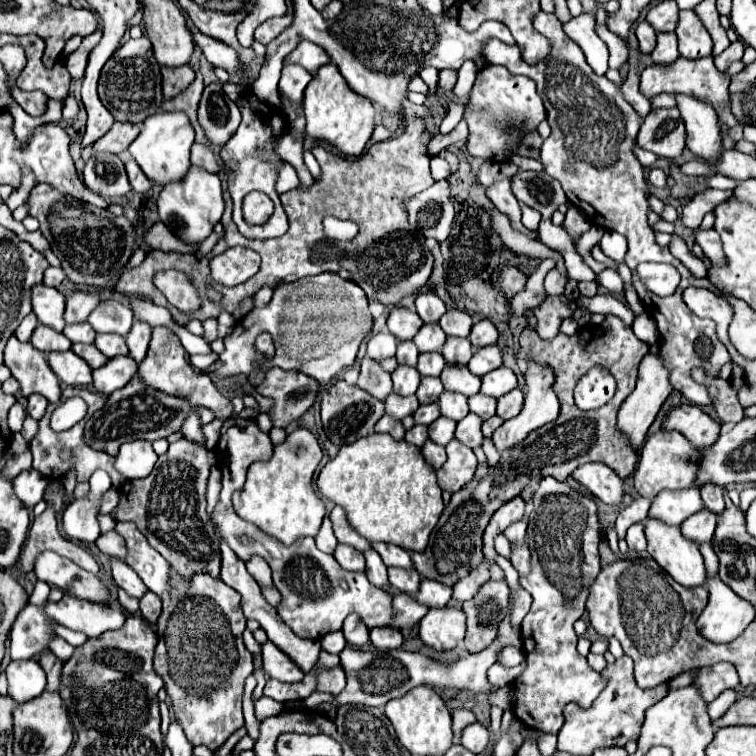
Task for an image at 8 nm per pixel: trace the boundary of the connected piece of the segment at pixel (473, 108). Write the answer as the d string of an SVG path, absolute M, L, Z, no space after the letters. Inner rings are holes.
M484 66L478 70L470 104L464 112L464 120L468 122L470 136L468 136L468 154L492 162L508 162L508 154L512 146L518 146L518 140L534 132L542 120L546 120L546 110L536 94L536 84L526 76L514 76L504 66ZM510 128L518 130L518 138L510 136Z

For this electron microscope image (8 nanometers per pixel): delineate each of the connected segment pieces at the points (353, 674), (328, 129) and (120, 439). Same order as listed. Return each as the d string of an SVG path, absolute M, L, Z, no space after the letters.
M496 556L496 564L504 570L506 574L506 582L510 588L510 598L508 598L508 614L502 620L502 626L498 630L496 642L492 646L488 646L486 650L478 652L478 654L468 654L458 658L458 662L454 662L454 666L442 666L442 662L434 662L434 658L426 658L420 652L406 652L406 650L388 650L388 652L380 652L380 650L360 650L360 648L352 648L346 646L340 652L340 662L344 666L348 684L342 692L342 696L334 698L340 700L340 704L364 704L364 706L384 706L386 702L390 702L392 698L400 698L402 694L410 692L414 686L432 686L432 688L452 688L452 690L468 690L468 692L494 692L496 686L492 686L486 680L486 670L496 662L496 654L498 650L502 650L504 646L516 646L522 648L522 636L514 632L512 624L510 624L510 614L512 614L512 602L514 602L514 594L522 588L518 582L518 572L514 570L514 566L508 562L508 558L504 556Z
M330 62L316 72L316 76L306 86L302 106L306 114L306 134L310 138L336 146L344 156L356 158L362 154L374 130L376 108L368 98L362 98L360 94L350 90L350 86L346 86L346 80L342 78L338 66Z
M134 376L124 388L110 394L106 406L86 422L84 442L94 450L102 450L110 456L116 456L118 448L124 442L136 438L154 442L156 438L166 438L172 432L178 432L182 428L186 414L190 414L190 404L186 402L186 398L174 398L170 394L162 394L160 390L146 386L138 376Z

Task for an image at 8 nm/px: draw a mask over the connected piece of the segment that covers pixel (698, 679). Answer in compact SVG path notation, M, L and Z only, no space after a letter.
M718 662L714 666L698 668L692 684L700 690L700 694L706 702L712 702L722 690L738 686L738 674L732 664Z

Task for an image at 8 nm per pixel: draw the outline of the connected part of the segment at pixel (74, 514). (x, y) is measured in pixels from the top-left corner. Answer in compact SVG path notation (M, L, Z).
M94 472L88 496L76 498L62 510L62 528L70 540L90 544L100 536L98 526L100 500L108 488L110 488L110 476L106 472Z

